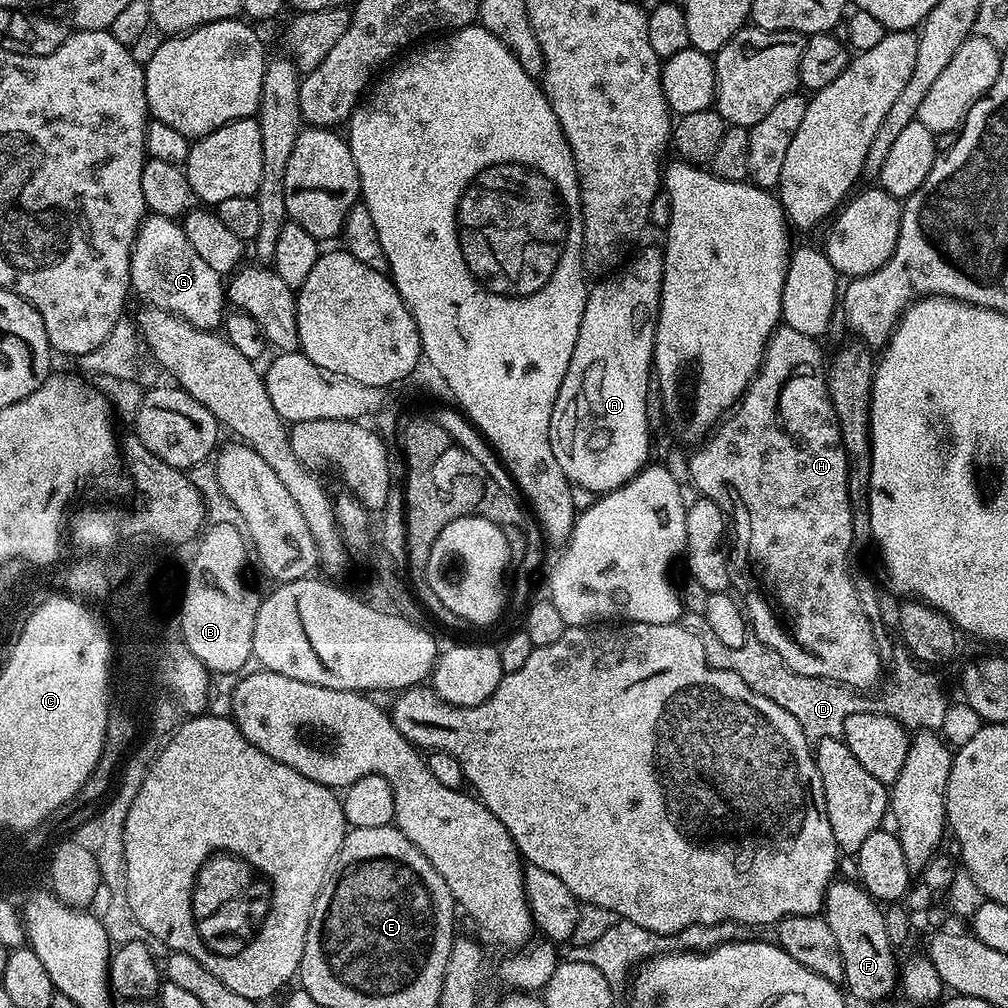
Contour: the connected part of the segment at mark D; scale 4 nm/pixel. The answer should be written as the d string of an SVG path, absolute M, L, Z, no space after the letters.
M689 615L687 619L687 627L699 636L710 666L725 668L738 674L738 678L742 678L742 682L746 682L746 686L750 686L750 690L754 690L758 694L770 698L770 702L782 706L782 710L786 710L798 720L798 726L802 726L809 743L815 744L822 738L839 739L844 735L846 719L850 718L850 715L855 712L873 711L874 704L863 700L860 697L863 695L857 694L853 689L845 688L842 684L834 684L831 680L810 678L808 675L790 670L786 666L786 662L782 662L780 655L767 648L765 644L749 642L741 648L731 648L725 646L723 642L718 642L718 638L712 633L710 626L706 626L703 616Z

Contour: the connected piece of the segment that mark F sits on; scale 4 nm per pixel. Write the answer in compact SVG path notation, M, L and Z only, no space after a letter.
M841 878L833 879L824 895L822 915L828 921L830 930L834 930L834 938L838 938L847 991L852 991L860 1000L884 1000L895 988L897 991L897 953L884 932L881 909L859 883Z

